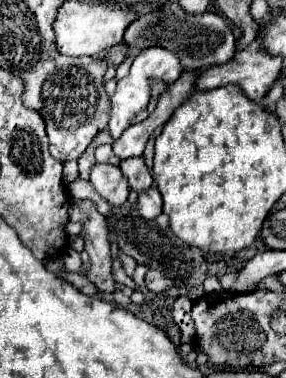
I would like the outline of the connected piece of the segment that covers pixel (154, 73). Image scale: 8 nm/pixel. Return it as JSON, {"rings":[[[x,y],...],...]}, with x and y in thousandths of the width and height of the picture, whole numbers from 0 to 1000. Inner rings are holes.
{"rings":[[[535,122],[528,132],[493,132],[486,148],[465,159],[465,175],[458,175],[451,196],[409,217],[409,238],[388,254],[381,354],[409,370],[458,328],[500,323],[521,307],[514,302],[514,275],[521,275],[521,259],[528,259],[528,217],[563,212],[577,222],[598,222],[633,201],[626,190],[633,190],[626,159],[591,132],[556,132],[549,122]]]}

